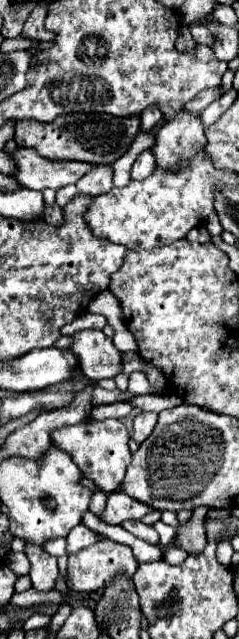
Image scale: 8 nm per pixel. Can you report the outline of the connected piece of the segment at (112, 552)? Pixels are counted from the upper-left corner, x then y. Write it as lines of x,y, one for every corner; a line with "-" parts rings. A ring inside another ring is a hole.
103,539
87,549
81,549
73,555
69,555
69,589
75,591
97,591
109,587
117,575
123,575
131,579
139,567
139,561
135,559
131,547
123,543
115,543
109,539

